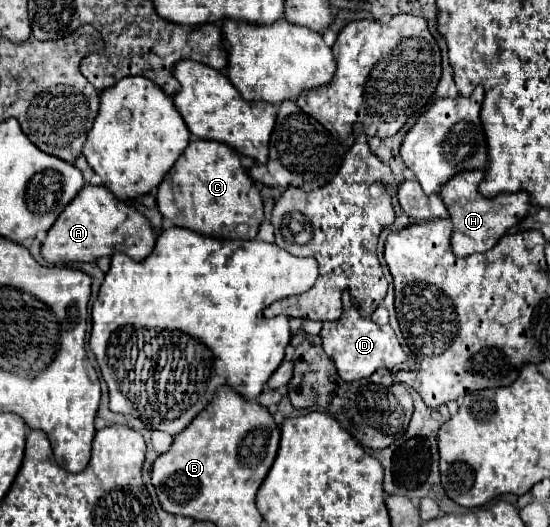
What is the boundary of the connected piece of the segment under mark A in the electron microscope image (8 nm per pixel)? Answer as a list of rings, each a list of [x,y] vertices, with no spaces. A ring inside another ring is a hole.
[[[87,184],[47,232],[41,256],[49,264],[95,262],[97,258],[113,256],[115,252],[125,252],[133,260],[143,260],[155,248],[155,238],[149,220],[141,212],[117,200],[109,188]]]

